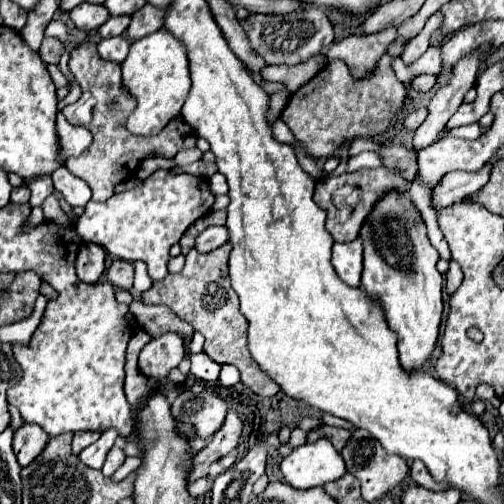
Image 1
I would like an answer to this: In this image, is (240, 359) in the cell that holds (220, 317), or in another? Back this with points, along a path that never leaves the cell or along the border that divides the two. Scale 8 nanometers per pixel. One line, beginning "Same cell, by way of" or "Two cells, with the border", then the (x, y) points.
Same cell, by way of (226, 340)

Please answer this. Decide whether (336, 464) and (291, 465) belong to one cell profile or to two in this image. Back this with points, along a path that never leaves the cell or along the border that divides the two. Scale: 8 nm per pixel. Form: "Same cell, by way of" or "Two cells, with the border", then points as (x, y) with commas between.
Same cell, by way of (295, 465)

